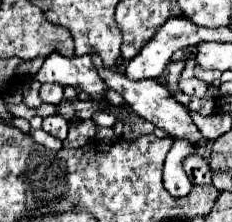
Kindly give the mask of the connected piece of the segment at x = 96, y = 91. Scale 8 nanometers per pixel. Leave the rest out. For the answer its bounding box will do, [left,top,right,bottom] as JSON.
[36,53,106,105]

